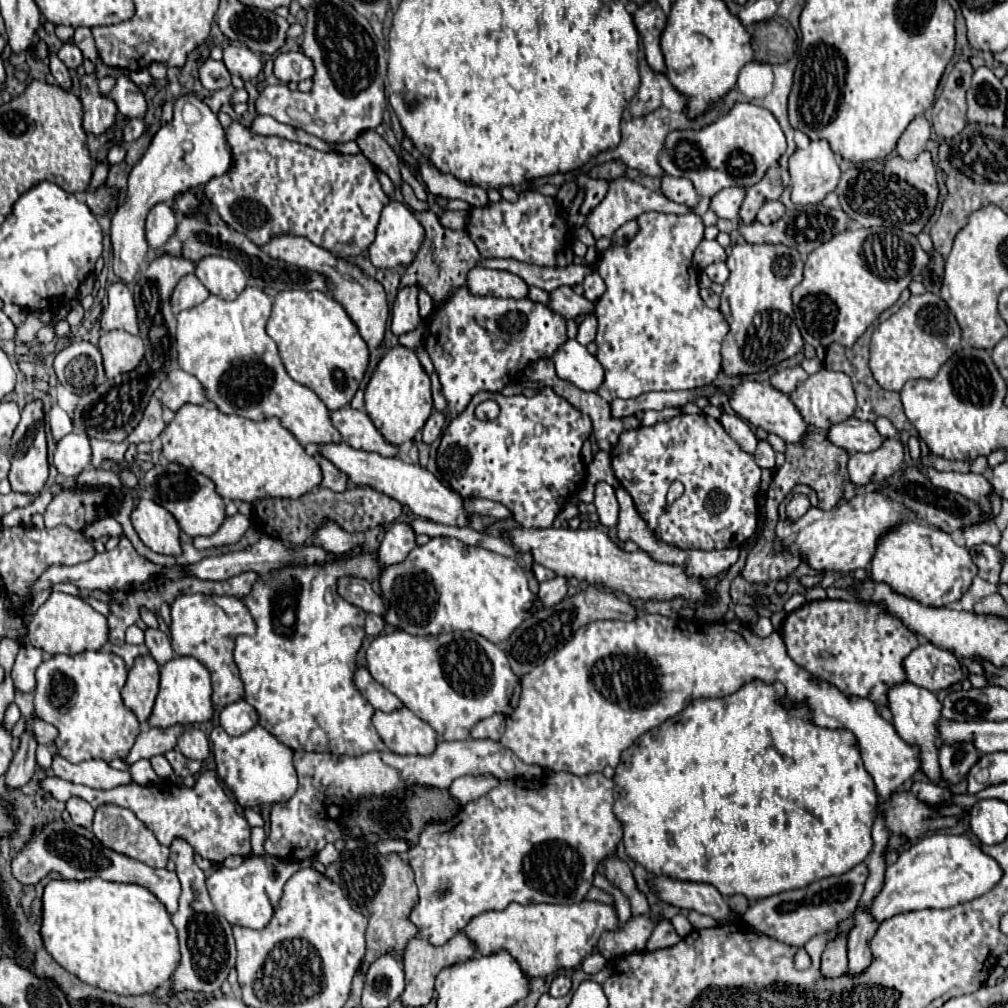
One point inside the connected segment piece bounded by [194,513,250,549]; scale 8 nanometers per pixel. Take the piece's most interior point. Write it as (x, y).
(233, 528)

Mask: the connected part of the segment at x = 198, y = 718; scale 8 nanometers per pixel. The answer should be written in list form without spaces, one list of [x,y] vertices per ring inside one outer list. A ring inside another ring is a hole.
[[[174,657],[160,667],[160,691],[154,703],[154,709],[148,717],[150,727],[166,729],[170,725],[194,725],[208,721],[212,717],[212,685],[208,669],[194,657]]]

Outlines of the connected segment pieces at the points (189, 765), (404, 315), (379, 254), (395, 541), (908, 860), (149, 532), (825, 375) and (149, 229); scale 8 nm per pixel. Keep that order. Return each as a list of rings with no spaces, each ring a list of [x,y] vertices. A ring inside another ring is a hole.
[[[168,751],[166,755],[164,755],[166,759],[168,759],[168,763],[172,765],[172,769],[174,769],[174,773],[178,775],[178,777],[186,777],[186,775],[196,775],[198,771],[200,771],[200,767],[202,767],[202,763],[200,761],[192,761],[192,759],[186,759],[180,751]]]
[[[414,287],[398,291],[398,297],[392,307],[392,325],[390,325],[390,329],[396,337],[414,331],[422,323],[422,319],[418,315],[418,303],[416,303],[418,291],[420,289],[414,289]]]
[[[390,201],[382,209],[382,217],[380,217],[380,223],[376,229],[376,239],[368,249],[370,261],[374,267],[380,267],[380,269],[396,269],[396,267],[408,265],[410,261],[414,261],[422,241],[424,241],[424,229],[418,223],[418,219],[414,217],[414,213],[404,203]]]
[[[394,523],[378,549],[378,563],[380,567],[390,567],[396,563],[402,563],[406,559],[406,555],[416,547],[416,535],[412,533],[412,529],[408,527],[408,523]]]
[[[934,833],[930,837],[920,839],[910,849],[902,851],[898,855],[896,863],[888,865],[884,889],[874,899],[870,911],[876,917],[876,921],[884,921],[884,919],[890,919],[890,917],[894,917],[898,913],[908,913],[908,911],[918,911],[918,909],[948,909],[948,907],[972,901],[972,899],[988,893],[1002,879],[1002,873],[1004,871],[998,865],[998,861],[992,859],[990,855],[986,855],[980,849],[980,845],[968,833],[960,833],[960,835]]]
[[[138,499],[132,509],[132,525],[138,537],[156,553],[178,555],[180,547],[180,527],[176,519],[152,499]]]
[[[820,369],[818,373],[810,375],[798,389],[790,393],[790,399],[810,427],[824,429],[824,431],[836,423],[850,419],[856,409],[856,397],[854,397],[850,377],[846,373],[836,373],[828,369]]]
[[[158,203],[146,219],[146,239],[152,249],[162,247],[176,229],[176,213],[168,203]]]

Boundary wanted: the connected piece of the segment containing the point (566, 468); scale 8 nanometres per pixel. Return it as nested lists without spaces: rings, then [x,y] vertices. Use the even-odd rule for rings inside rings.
[[[542,387],[532,397],[504,397],[502,393],[480,391],[442,433],[436,465],[442,479],[462,497],[498,501],[510,509],[518,525],[552,527],[574,485],[576,493],[584,485],[586,465],[580,449],[590,431],[590,417],[550,387]],[[486,399],[494,399],[500,405],[500,415],[494,421],[478,421],[474,417],[476,405]]]

